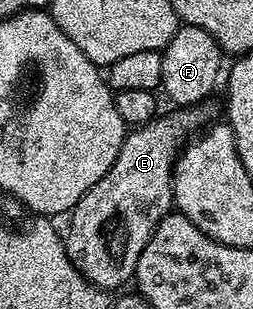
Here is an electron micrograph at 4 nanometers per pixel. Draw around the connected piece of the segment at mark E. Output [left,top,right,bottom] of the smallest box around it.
[65,103,213,291]

